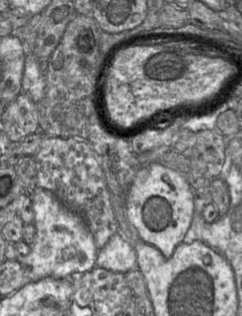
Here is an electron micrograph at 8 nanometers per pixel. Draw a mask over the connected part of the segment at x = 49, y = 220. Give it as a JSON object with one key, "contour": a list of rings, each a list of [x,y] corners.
{"contour":[[[36,187],[31,197],[35,236],[29,254],[20,262],[27,282],[45,277],[67,278],[96,267],[98,248],[83,217],[60,201],[54,194]]]}

